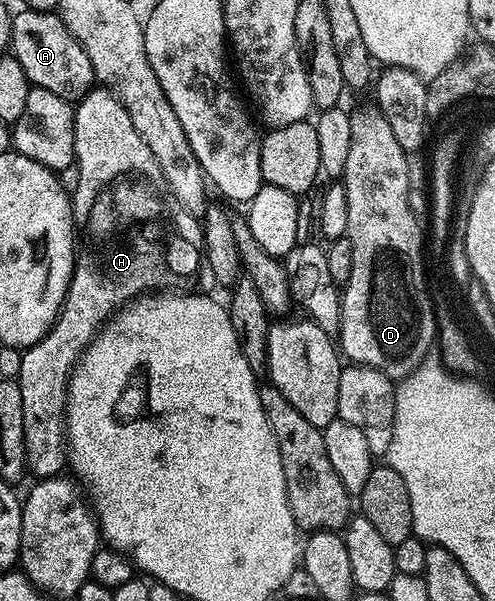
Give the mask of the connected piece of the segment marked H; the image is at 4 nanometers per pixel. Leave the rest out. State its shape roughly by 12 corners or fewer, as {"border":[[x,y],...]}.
{"border":[[115,92],[74,105],[76,266],[20,354],[27,472],[66,469],[108,318],[191,282],[204,231]]}

